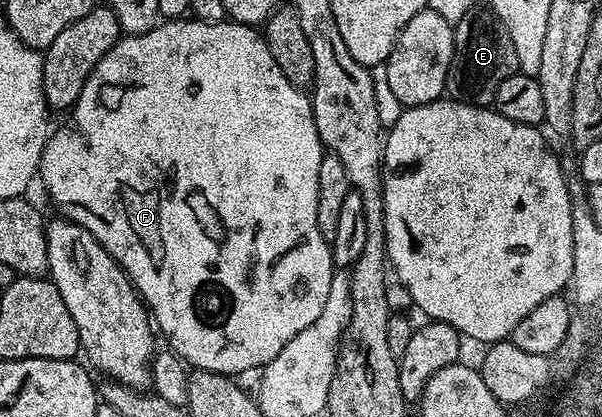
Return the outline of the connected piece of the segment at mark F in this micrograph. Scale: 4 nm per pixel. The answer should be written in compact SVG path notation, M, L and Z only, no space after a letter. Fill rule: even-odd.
M166 19L155 25L147 33L126 35L118 40L106 52L104 59L100 59L100 63L96 63L96 67L88 75L73 110L69 114L69 117L71 116L70 125L64 126L63 129L55 128L46 139L46 146L38 164L40 185L42 181L47 195L58 204L58 209L62 212L59 214L67 221L75 221L76 224L91 233L102 244L104 251L108 251L108 255L112 255L115 263L126 272L147 310L152 314L152 321L157 332L161 336L162 333L166 336L166 341L170 344L167 345L169 352L182 358L191 370L203 369L204 371L227 375L239 375L238 373L246 373L249 369L261 370L268 363L272 363L272 359L276 359L276 355L280 355L280 351L284 351L286 344L292 343L292 339L296 339L296 335L300 335L300 331L304 331L304 327L312 327L312 322L320 316L320 311L324 311L324 303L328 303L328 291L332 287L336 266L334 257L330 254L331 242L326 241L324 235L320 235L320 223L316 223L316 207L318 206L318 192L320 191L320 163L324 156L324 146L320 135L316 131L316 119L314 118L314 106L311 98L307 94L305 97L302 93L305 92L299 86L290 82L282 74L280 67L276 67L276 59L272 59L272 51L268 51L265 36L255 26L242 25L239 21L229 19L225 21Z

